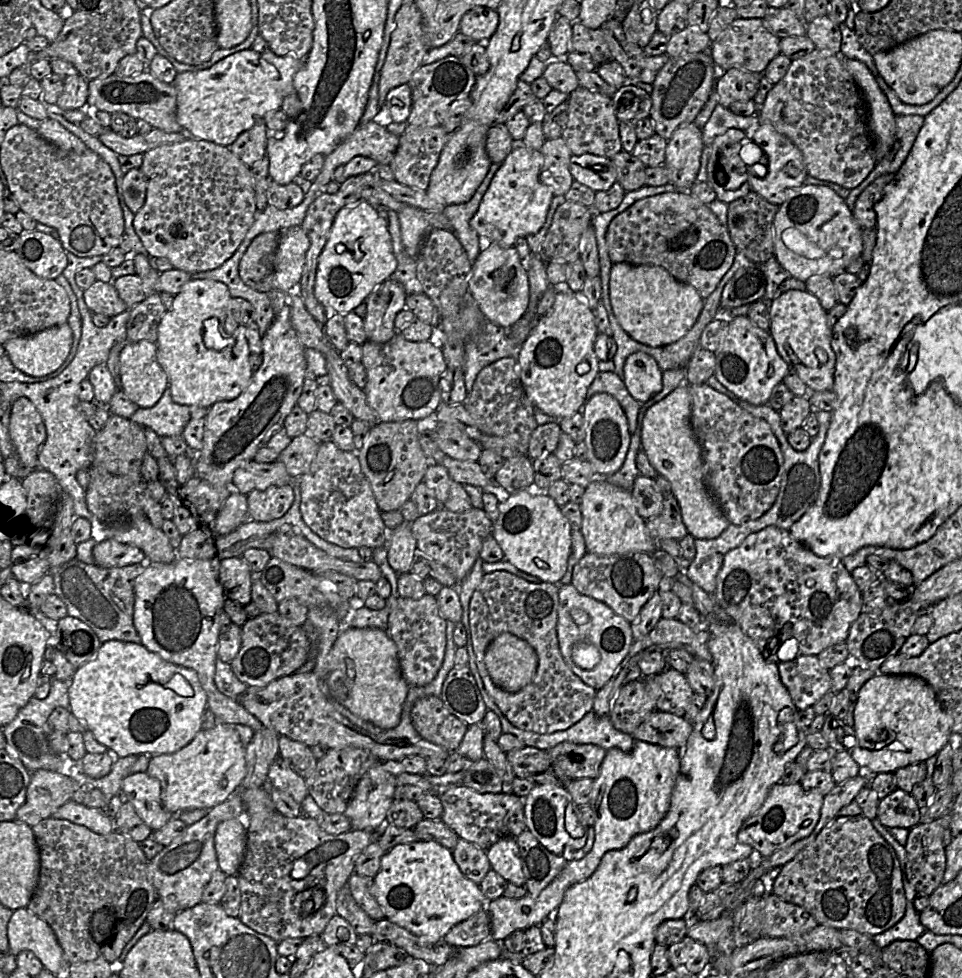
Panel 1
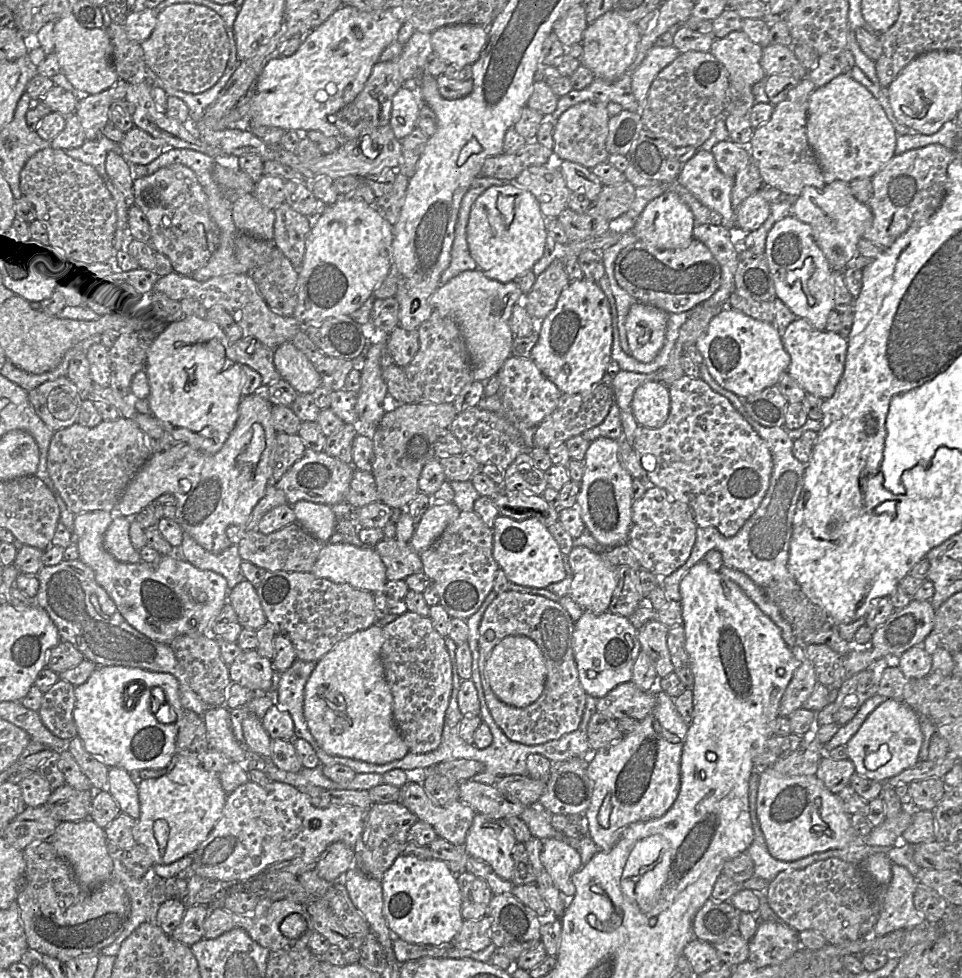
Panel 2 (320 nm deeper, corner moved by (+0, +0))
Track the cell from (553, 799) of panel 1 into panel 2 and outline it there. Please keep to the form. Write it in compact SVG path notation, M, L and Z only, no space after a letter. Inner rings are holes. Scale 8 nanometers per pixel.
M548 838L542 841L542 863L560 893L572 898L576 888L571 876L582 867L579 852L563 840Z

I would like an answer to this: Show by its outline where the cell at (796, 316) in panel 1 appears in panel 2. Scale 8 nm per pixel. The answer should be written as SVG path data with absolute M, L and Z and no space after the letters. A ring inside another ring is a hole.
M797 318L781 337L784 349L790 356L787 373L809 394L823 400L830 398L845 369L848 341L837 332L817 330L806 319Z

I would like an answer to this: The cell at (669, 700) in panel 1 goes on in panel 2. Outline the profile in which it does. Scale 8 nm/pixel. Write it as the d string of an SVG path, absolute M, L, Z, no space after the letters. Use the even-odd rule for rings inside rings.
M632 682L618 685L596 703L596 712L615 720L632 718L643 720L656 705L656 690L641 691Z

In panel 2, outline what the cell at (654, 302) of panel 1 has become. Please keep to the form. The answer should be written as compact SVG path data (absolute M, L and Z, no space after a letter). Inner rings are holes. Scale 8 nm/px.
M636 302L626 318L626 334L631 356L648 363L660 352L665 342L669 313Z

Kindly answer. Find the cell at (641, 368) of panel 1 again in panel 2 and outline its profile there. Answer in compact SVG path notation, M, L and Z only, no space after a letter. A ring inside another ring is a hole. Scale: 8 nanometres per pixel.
M650 380L636 388L631 412L639 426L656 429L665 424L670 405L668 387L660 381Z

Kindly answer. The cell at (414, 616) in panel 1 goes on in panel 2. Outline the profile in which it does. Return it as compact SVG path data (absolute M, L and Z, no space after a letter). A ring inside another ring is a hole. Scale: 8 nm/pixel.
M405 612L383 628L384 643L381 661L385 677L393 696L393 717L397 729L414 754L425 754L438 748L444 726L444 718L452 692L451 659L443 638L434 628L429 616Z

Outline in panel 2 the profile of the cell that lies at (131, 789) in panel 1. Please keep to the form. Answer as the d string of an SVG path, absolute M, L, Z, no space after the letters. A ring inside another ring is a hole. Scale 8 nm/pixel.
M118 767L108 771L107 791L114 798L122 813L137 820L140 816L138 785L130 776L130 772Z

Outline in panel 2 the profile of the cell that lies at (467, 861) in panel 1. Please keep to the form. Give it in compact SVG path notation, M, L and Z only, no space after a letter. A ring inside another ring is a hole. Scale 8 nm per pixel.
M469 872L456 875L462 905L461 914L464 920L476 920L485 916L493 893L485 880Z

